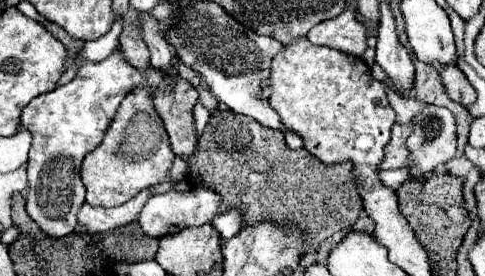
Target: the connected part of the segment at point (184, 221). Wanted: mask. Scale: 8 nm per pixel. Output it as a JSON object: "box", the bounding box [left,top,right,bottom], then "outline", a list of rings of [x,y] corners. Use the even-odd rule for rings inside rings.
{"box":[139,189,221,237],"outline":[[[169,189],[167,193],[159,193],[147,199],[145,207],[139,213],[139,225],[145,235],[165,237],[165,235],[183,231],[185,227],[209,223],[219,213],[219,201],[221,201],[219,195],[211,189],[193,189],[193,191]]]}

